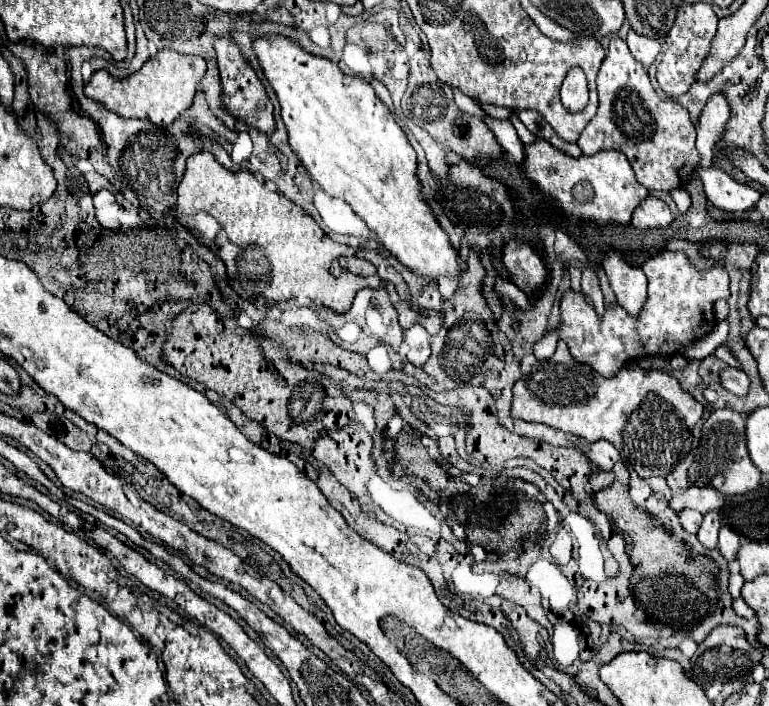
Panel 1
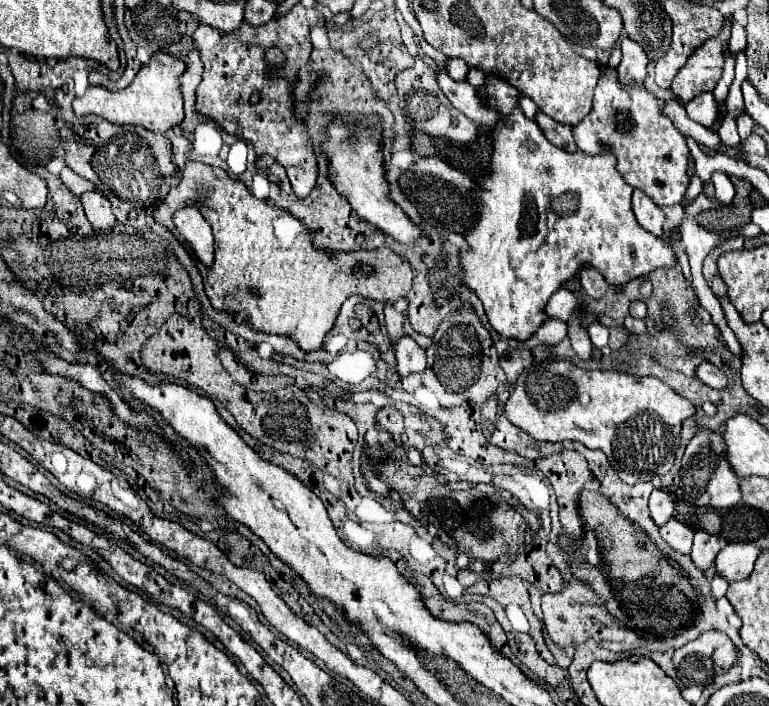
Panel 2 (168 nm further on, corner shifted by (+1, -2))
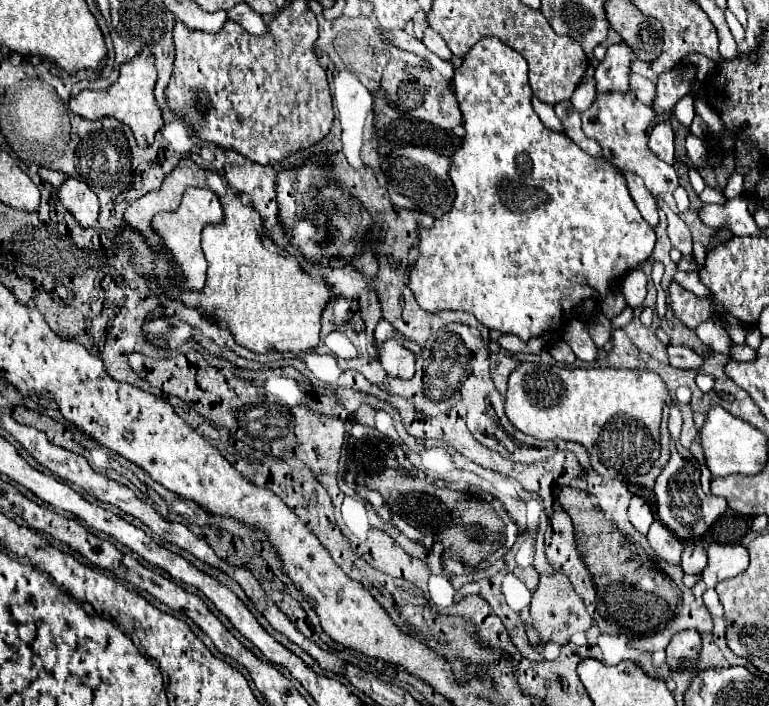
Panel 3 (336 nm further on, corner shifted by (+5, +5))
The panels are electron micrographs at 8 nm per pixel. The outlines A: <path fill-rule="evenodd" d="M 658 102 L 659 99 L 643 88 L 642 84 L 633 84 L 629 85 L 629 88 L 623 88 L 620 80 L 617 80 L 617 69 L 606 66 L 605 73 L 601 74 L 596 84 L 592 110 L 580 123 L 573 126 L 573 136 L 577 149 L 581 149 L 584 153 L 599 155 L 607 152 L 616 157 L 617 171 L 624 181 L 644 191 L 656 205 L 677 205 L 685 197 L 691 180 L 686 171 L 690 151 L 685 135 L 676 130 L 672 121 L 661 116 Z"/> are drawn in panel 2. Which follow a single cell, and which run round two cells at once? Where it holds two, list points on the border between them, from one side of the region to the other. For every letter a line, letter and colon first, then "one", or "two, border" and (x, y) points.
A: one

